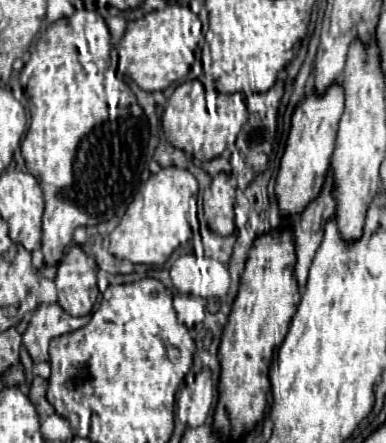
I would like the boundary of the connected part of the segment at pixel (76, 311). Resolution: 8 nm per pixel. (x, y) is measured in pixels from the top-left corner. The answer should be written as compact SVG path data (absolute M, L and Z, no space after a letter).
M73 245L59 261L55 285L59 291L59 305L69 315L79 317L91 313L99 295L97 269L89 263L79 245Z

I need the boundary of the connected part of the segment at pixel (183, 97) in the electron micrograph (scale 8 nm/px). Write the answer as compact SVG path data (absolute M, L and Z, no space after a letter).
M197 79L195 81L185 81L185 83L181 83L173 91L173 95L167 101L167 107L165 107L165 113L161 117L161 123L163 123L165 139L171 145L183 149L185 153L191 153L199 161L209 161L209 159L219 157L223 153L223 151L211 151L211 149L215 149L215 147L207 145L211 141L199 141L203 131L205 131L205 127L209 125L209 113L205 109L205 91L203 91L203 85Z

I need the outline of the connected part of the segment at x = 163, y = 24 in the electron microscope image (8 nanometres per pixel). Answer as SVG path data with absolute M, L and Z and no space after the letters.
M175 3L161 11L151 11L127 25L125 35L117 45L119 71L129 75L143 91L163 91L171 83L185 79L195 61L195 51L202 36L201 21L185 5Z

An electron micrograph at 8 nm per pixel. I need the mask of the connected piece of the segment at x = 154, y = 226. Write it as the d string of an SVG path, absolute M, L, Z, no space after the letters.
M165 167L151 175L135 193L131 205L111 233L109 251L131 263L163 265L181 243L200 234L197 217L197 179L181 167Z

